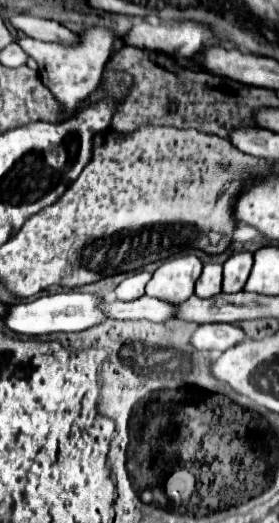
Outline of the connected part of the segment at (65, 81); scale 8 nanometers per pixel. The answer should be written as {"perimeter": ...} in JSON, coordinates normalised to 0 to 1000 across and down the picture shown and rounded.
{"perimeter":[[[326,50],[297,57],[283,69],[290,73],[276,76],[276,88],[269,84],[226,88],[204,80],[168,84],[168,80],[136,80],[104,69],[68,73],[68,88],[140,122],[147,153],[197,180],[204,195],[233,210],[262,210],[297,187],[312,187],[348,168],[369,145],[369,122],[391,115],[405,84],[419,76],[419,65],[369,50]]]}

